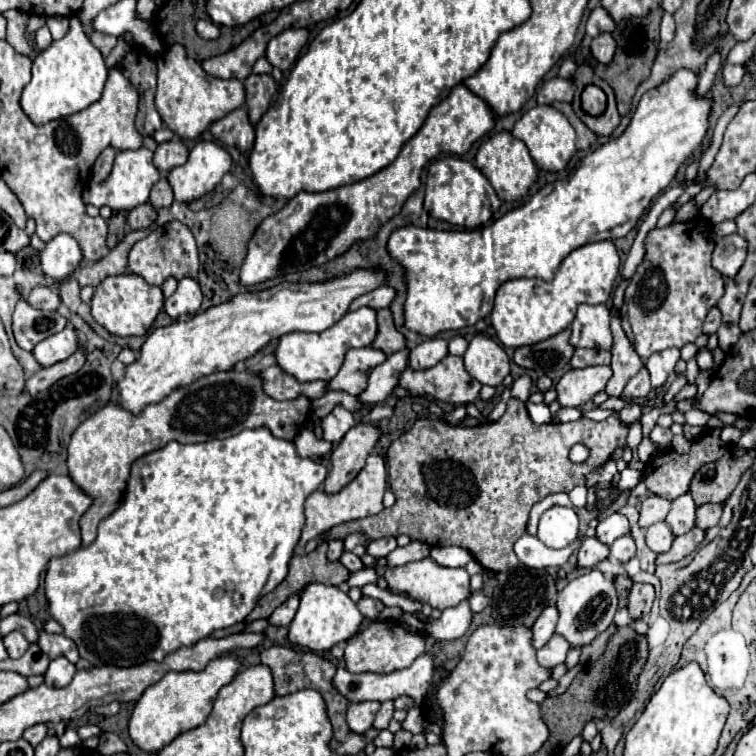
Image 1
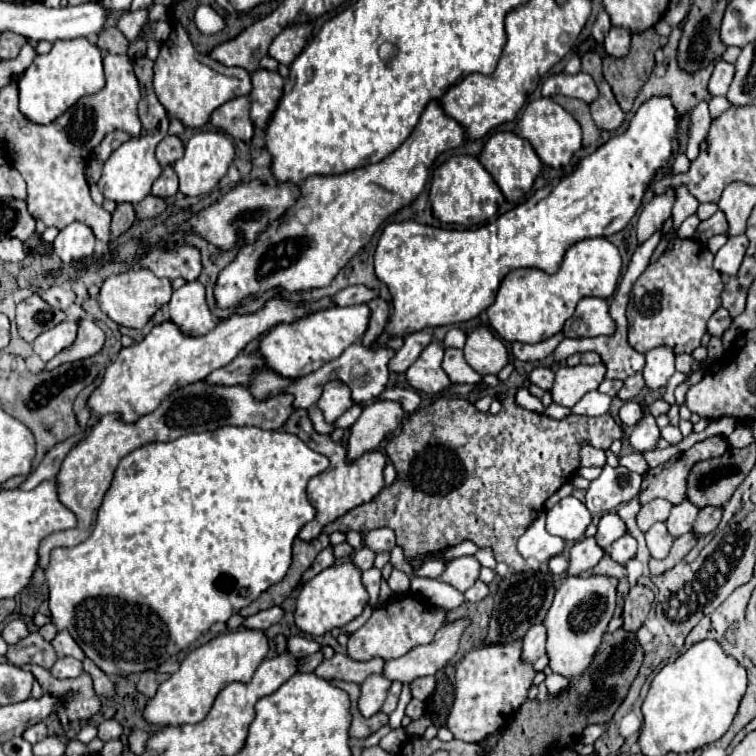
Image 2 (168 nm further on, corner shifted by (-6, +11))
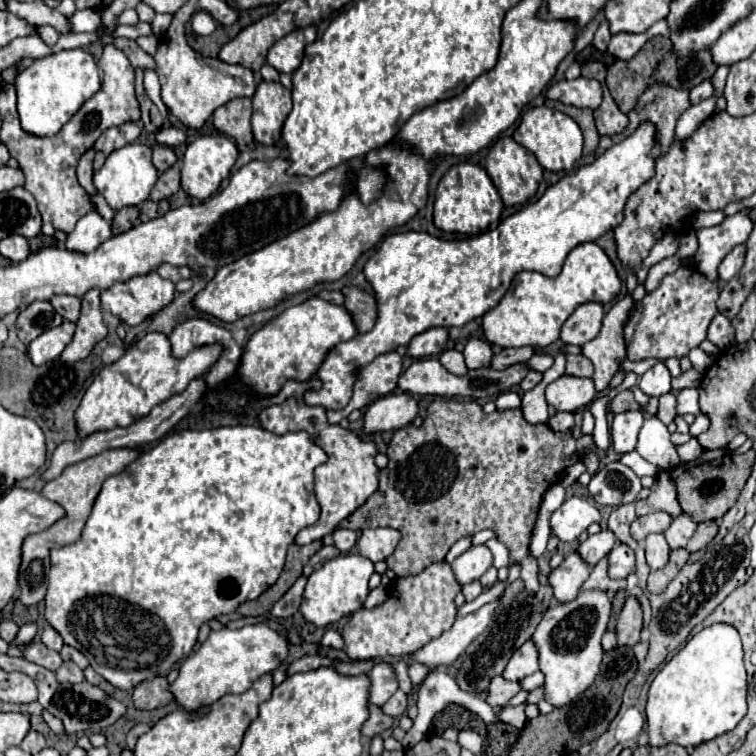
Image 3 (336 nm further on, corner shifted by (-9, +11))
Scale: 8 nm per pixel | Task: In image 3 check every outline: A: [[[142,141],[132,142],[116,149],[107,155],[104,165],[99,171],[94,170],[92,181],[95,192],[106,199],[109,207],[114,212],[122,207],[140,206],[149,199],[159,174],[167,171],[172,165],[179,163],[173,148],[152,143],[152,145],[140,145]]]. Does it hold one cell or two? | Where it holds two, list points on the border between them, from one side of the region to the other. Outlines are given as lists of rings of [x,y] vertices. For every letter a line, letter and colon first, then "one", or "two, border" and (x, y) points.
A: two, border (151, 145), (151, 164), (159, 173)

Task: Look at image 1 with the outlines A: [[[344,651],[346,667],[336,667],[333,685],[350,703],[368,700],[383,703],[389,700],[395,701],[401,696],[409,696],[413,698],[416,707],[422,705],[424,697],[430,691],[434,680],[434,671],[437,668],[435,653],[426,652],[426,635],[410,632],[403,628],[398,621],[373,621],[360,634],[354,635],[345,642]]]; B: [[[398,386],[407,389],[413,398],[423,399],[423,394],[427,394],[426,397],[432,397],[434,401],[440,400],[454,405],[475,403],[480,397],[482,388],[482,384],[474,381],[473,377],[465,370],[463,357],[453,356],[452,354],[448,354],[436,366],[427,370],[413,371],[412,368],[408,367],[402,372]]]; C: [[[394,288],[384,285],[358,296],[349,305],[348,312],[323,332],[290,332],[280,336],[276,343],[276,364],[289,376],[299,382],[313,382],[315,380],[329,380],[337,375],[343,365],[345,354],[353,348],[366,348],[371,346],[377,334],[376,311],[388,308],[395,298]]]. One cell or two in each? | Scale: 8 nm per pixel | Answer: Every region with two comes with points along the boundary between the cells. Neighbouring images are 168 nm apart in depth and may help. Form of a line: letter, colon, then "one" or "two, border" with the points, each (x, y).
A: two, border (425, 650), (407, 667), (386, 673), (372, 671), (351, 672), (345, 668)
B: one
C: two, border (348, 311), (365, 305), (375, 311)

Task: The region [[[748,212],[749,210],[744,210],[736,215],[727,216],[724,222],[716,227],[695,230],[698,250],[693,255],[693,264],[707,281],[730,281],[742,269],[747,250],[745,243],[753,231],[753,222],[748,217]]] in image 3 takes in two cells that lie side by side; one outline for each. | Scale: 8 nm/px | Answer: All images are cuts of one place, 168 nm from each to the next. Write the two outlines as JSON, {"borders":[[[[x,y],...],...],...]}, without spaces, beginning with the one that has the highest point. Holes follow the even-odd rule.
{"borders":[[[[749,210],[727,216],[716,227],[695,230],[698,250],[693,255],[698,273],[707,281],[717,282],[718,267],[736,245],[743,245],[753,231],[753,222],[748,217]]],[[[745,244],[736,245],[736,247],[724,257],[717,269],[719,279],[727,282],[738,275],[738,272],[740,272],[740,269],[742,269],[744,265],[746,250]]]]}

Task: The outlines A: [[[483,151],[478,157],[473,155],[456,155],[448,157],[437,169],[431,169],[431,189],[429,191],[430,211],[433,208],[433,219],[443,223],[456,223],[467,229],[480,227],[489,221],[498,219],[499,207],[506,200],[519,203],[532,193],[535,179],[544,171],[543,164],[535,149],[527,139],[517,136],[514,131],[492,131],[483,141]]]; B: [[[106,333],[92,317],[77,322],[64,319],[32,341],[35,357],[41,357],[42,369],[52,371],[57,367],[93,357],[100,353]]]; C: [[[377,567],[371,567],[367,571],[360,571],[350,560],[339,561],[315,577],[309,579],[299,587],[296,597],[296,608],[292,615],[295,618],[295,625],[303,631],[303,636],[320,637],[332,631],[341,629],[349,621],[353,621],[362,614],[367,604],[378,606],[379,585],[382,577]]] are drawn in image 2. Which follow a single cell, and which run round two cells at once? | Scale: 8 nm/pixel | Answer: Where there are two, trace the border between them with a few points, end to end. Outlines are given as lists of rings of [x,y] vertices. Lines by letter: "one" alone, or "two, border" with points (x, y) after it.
A: two, border (478, 157), (478, 160), (490, 174), (506, 199)
B: two, border (78, 323), (74, 341), (43, 363)
C: two, border (362, 572), (360, 574), (361, 584), (368, 595), (369, 603)

